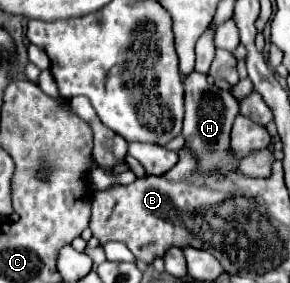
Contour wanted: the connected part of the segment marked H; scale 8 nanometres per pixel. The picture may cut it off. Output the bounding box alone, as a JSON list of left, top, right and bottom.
[182,71,274,177]

